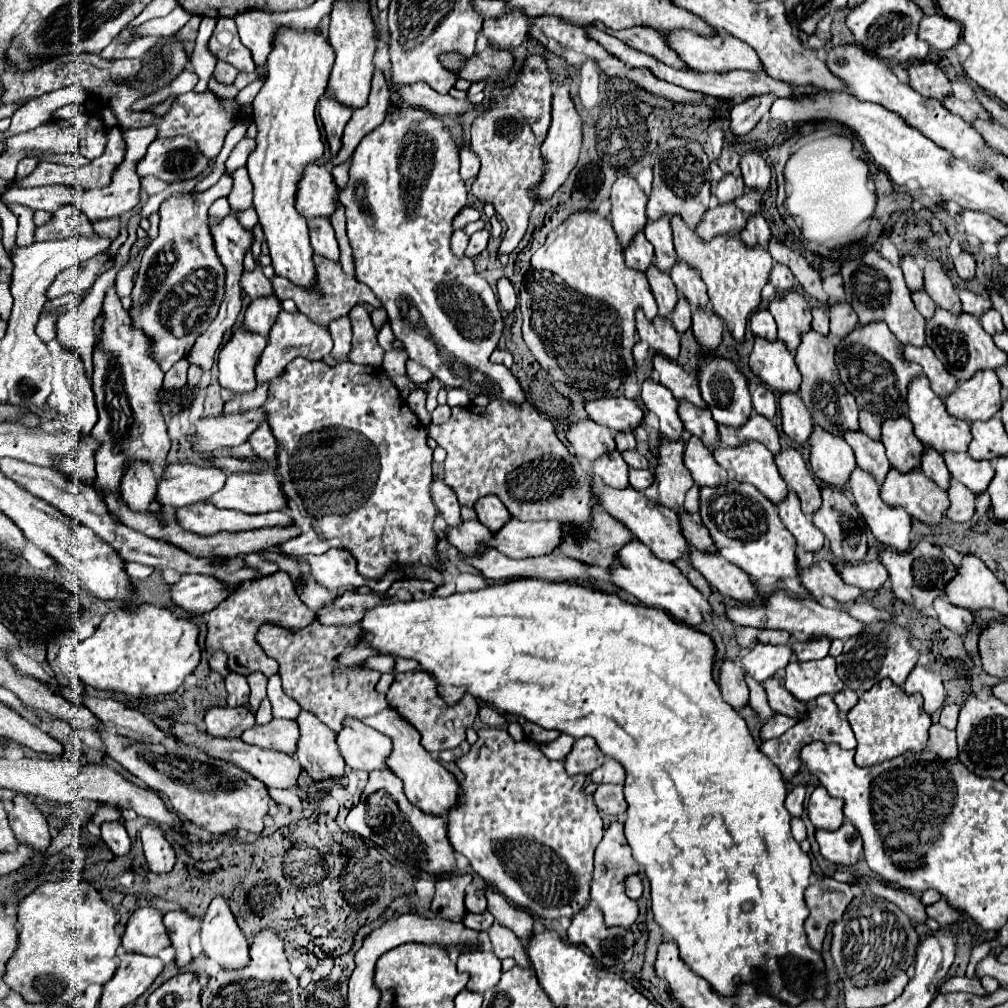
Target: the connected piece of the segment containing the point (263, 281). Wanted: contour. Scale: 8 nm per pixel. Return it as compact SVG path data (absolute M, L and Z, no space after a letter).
M256 267L254 271L242 271L240 287L242 287L242 291L244 291L250 299L266 297L266 295L270 295L270 293L274 291L270 279L266 279L264 273L262 273L262 269L258 269L258 267Z

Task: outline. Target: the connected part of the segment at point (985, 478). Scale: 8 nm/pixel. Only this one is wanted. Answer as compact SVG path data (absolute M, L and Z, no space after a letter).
M944 453L942 457L956 481L964 483L972 493L986 491L994 473L990 461L974 461L968 453Z

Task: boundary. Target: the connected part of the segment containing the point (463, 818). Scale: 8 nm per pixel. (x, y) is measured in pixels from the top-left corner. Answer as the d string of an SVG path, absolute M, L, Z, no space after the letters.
M484 727L478 729L478 741L470 747L470 751L466 755L462 755L460 759L456 759L458 769L464 773L464 781L460 783L458 789L458 803L450 809L448 813L448 821L446 821L446 829L448 829L448 839L452 843L452 847L462 853L464 857L468 857L470 865L474 867L474 871L486 879L488 883L492 883L508 901L512 901L518 907L524 909L532 909L536 915L540 915L542 919L560 919L560 917L574 917L590 899L590 881L592 881L592 863L594 863L594 849L600 843L602 831L604 831L604 823L600 817L600 811L594 805L594 799L590 793L584 791L584 781L586 775L568 775L564 771L564 759L560 761L552 761L548 759L540 747L530 745L528 741L520 741L516 743L506 729L498 729L498 727Z

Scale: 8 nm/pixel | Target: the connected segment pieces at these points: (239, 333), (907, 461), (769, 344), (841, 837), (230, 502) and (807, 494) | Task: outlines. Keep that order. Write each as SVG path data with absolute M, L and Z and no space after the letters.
M240 327L232 333L228 343L220 349L218 359L218 381L222 387L228 387L234 393L244 393L256 387L254 367L264 351L266 337L250 333L248 329Z
M906 417L884 419L880 439L886 445L886 453L888 453L892 467L916 469L916 465L920 465L920 453L924 445L914 435L912 423Z
M756 337L750 353L750 367L770 389L782 393L796 393L800 389L800 371L794 363L794 353L790 353L780 339L768 341Z
M844 821L836 831L816 831L816 841L822 857L842 867L854 867L862 853L860 833L850 821Z
M232 473L208 503L218 509L236 509L242 513L286 509L286 499L276 473Z
M784 447L778 455L774 455L778 471L786 485L796 491L802 501L802 511L810 519L812 513L820 507L820 485L816 483L812 471L806 467L802 453L794 447Z

